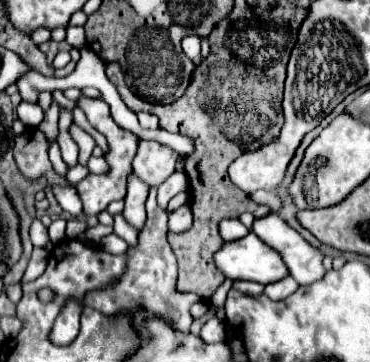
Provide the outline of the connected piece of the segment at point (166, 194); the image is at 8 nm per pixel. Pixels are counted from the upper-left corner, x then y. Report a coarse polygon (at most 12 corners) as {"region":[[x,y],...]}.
{"region":[[174,172],[158,186],[158,204],[166,208],[174,194],[185,191],[188,178]]}

